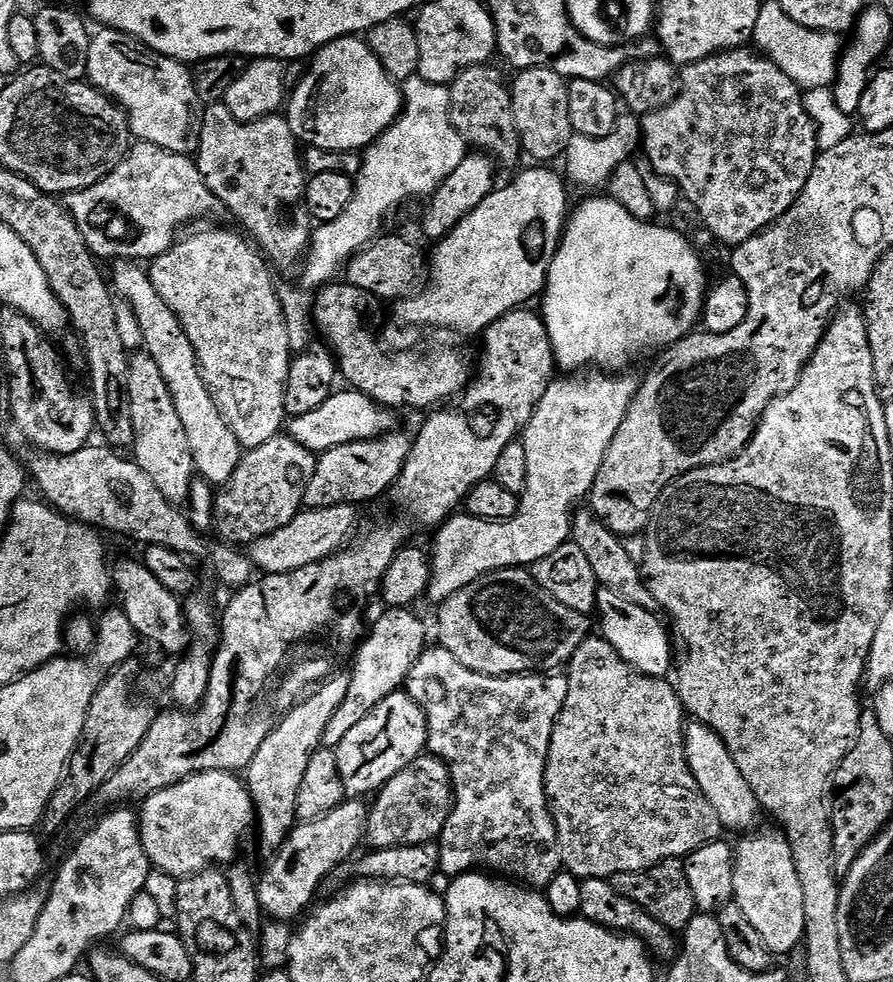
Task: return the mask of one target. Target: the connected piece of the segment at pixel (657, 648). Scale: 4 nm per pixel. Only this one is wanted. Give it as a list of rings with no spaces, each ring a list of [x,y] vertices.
[[[601,587],[596,594],[596,612],[600,616],[599,631],[603,639],[608,640],[614,650],[618,650],[631,668],[647,676],[664,678],[669,675],[667,672],[672,668],[672,640],[653,609],[638,606],[630,602],[630,598],[622,598],[622,594]]]

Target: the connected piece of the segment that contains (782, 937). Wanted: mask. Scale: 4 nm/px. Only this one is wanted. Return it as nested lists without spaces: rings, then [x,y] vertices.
[[[775,827],[765,832],[753,831],[734,848],[734,902],[742,906],[742,914],[762,934],[762,942],[774,954],[792,952],[801,947],[806,926],[806,906],[802,898],[802,886],[798,882],[798,870],[794,870],[794,854],[784,833]]]

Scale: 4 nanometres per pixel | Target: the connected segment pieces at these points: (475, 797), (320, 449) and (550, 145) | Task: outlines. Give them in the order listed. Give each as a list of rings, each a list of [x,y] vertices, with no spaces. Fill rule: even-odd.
[[[439,646],[425,647],[424,653],[414,662],[406,681],[406,691],[418,706],[426,714],[428,723],[428,746],[427,751],[431,755],[437,756],[444,761],[445,766],[450,770],[452,779],[452,795],[454,803],[452,813],[446,822],[439,838],[440,845],[440,872],[455,878],[464,875],[465,872],[475,872],[477,870],[487,870],[492,874],[499,874],[512,882],[519,882],[524,886],[531,886],[536,890],[543,890],[548,887],[548,883],[562,871],[560,862],[560,847],[556,841],[556,827],[552,817],[552,809],[548,807],[548,795],[544,785],[544,775],[546,774],[546,764],[548,762],[548,751],[550,742],[554,734],[556,720],[560,716],[562,706],[566,702],[566,690],[568,689],[568,677],[564,674],[525,674],[523,676],[483,676],[458,662],[450,650]]]
[[[355,390],[333,391],[332,397],[318,410],[310,410],[310,414],[291,417],[286,424],[287,435],[293,436],[299,444],[309,448],[314,453],[323,454],[331,448],[346,446],[355,440],[375,440],[393,431],[392,416],[383,403]]]
[[[526,68],[515,73],[516,81],[511,81],[512,109],[514,122],[520,135],[520,146],[525,153],[533,156],[536,162],[552,162],[555,156],[563,157],[568,148],[568,143],[574,135],[570,122],[570,90],[568,81],[562,74],[549,68]]]

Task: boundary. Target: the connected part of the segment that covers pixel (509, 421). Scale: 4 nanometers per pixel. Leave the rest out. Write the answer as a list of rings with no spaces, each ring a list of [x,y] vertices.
[[[523,307],[507,312],[482,333],[484,349],[480,352],[480,373],[477,376],[475,373],[474,379],[459,397],[460,408],[444,406],[433,411],[433,416],[421,426],[420,433],[415,433],[406,466],[390,489],[390,496],[396,499],[397,506],[405,508],[414,519],[439,526],[453,515],[463,505],[470,490],[495,473],[502,450],[506,450],[510,441],[517,439],[527,428],[538,402],[542,402],[542,394],[546,394],[552,385],[558,369],[550,334],[544,325],[543,315],[539,311],[528,311],[527,307]]]

